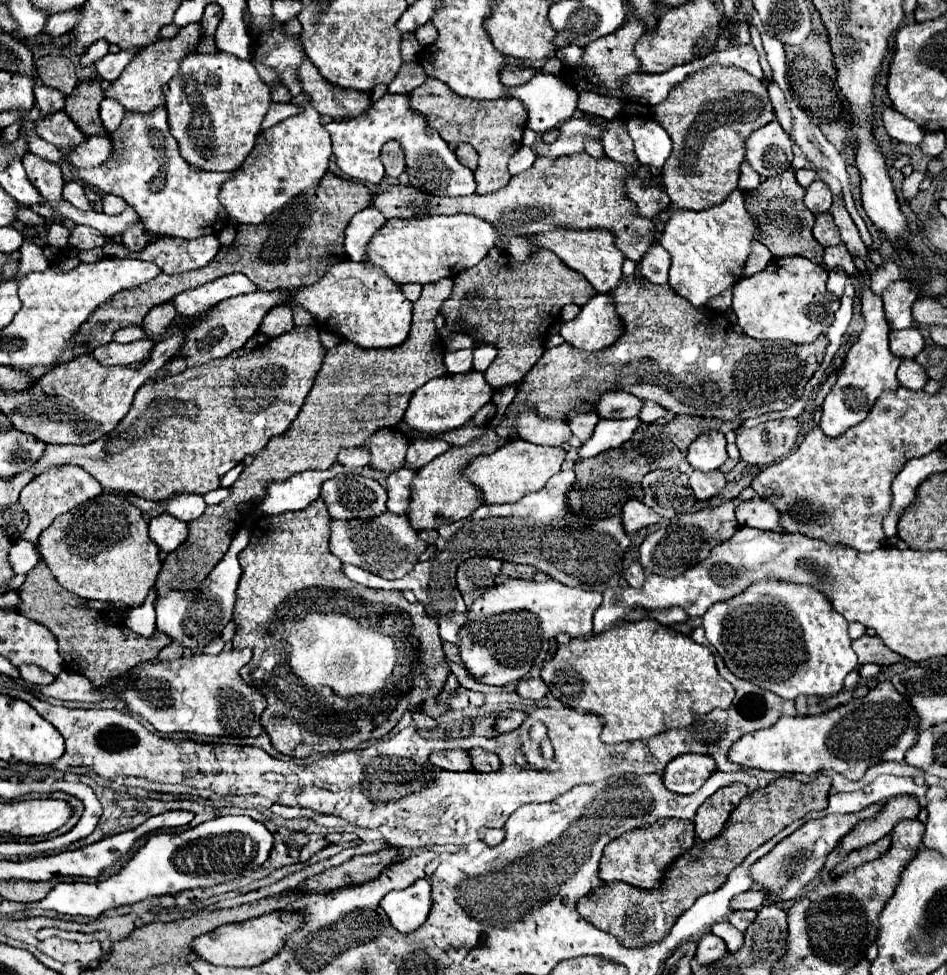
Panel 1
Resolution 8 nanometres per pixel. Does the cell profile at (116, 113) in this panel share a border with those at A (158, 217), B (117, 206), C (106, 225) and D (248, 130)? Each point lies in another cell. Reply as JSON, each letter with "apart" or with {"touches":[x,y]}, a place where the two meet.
{"A":{"touches":[119,123]},"B":"apart","C":"apart","D":"apart"}

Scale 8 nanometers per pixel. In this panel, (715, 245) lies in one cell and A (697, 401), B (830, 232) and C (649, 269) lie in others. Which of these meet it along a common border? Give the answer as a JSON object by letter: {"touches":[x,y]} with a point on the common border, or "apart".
{"A":{"touches":[684,297]},"B":"apart","C":{"touches":[670,258]}}

